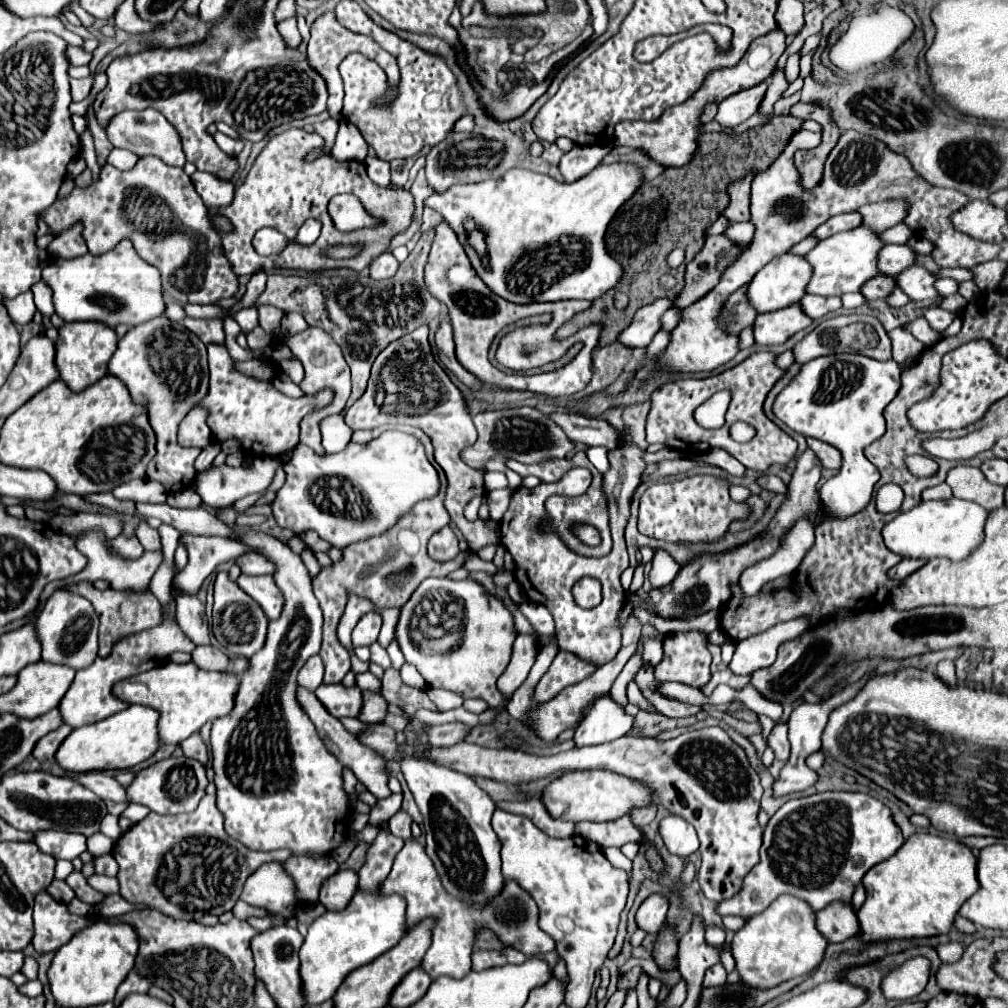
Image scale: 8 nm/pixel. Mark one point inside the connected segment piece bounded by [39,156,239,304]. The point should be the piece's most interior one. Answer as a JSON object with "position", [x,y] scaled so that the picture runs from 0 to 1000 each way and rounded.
{"position":[178,253]}

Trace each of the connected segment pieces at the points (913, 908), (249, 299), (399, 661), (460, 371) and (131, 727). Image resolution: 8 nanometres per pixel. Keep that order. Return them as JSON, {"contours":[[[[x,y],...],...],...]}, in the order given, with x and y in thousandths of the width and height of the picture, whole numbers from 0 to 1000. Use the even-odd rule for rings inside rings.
{"contours":[[[[906,827],[884,851],[858,867],[856,879],[860,893],[850,903],[856,937],[934,929],[943,923],[951,901],[971,881],[969,853],[949,833]]],[[[256,270],[249,274],[250,276],[245,282],[245,288],[240,297],[229,304],[227,308],[239,308],[243,305],[248,305],[253,302],[255,296],[262,289],[264,285],[265,272],[263,270]]],[[[390,633],[390,637],[384,641],[384,647],[386,647],[386,653],[388,653],[388,657],[390,657],[390,663],[396,665],[396,663],[402,659],[402,653],[400,653],[398,643],[396,643],[396,639],[394,639],[392,633]]],[[[441,315],[439,317],[439,321],[438,321],[438,325],[434,327],[434,331],[432,331],[432,343],[434,343],[434,353],[436,353],[436,359],[443,365],[443,367],[447,367],[461,383],[465,383],[467,387],[471,387],[471,389],[477,389],[481,383],[467,371],[467,369],[463,369],[457,361],[455,361],[455,357],[453,357],[453,353],[451,353],[451,339],[449,339],[449,327],[447,327],[447,321],[445,321],[445,317]]],[[[132,698],[126,704],[98,714],[90,720],[74,722],[59,740],[55,752],[61,762],[68,766],[90,766],[90,764],[126,764],[138,756],[150,752],[158,744],[158,706],[146,700]]]]}

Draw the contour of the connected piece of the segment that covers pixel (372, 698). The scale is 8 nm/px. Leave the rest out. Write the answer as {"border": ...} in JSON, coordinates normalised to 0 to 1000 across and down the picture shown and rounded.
{"border":[[[360,687],[360,694],[362,694],[362,700],[360,700],[356,714],[362,716],[362,718],[380,716],[382,708],[384,708],[382,692],[376,687]]]}

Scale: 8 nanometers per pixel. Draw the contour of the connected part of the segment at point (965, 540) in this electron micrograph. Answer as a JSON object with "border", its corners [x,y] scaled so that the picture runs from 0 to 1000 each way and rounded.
{"border":[[[943,494],[943,496],[922,496],[914,498],[908,504],[900,508],[892,508],[882,520],[876,524],[876,536],[880,544],[892,552],[898,554],[943,554],[943,556],[955,556],[961,552],[975,536],[975,522],[981,508],[959,496]]]}

